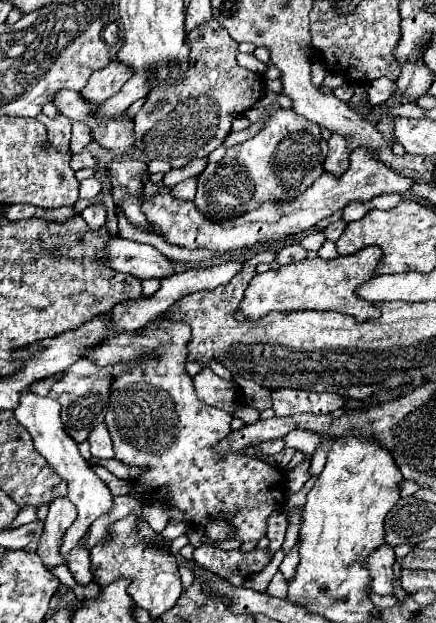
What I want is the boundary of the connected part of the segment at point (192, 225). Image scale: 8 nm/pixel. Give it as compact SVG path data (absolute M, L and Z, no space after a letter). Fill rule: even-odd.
M356 148L350 154L350 166L340 178L334 174L324 172L304 194L300 194L292 202L268 202L260 206L260 210L252 210L240 218L216 224L204 218L194 202L184 202L176 200L170 196L168 188L162 188L160 194L160 184L144 180L144 190L146 190L146 202L142 204L142 212L148 216L150 224L156 226L158 234L162 234L170 244L174 246L184 246L184 248L212 248L212 250L232 250L232 248L244 248L244 246L254 246L258 242L266 242L270 238L286 236L286 234L298 234L304 232L312 226L316 226L322 218L332 216L334 212L342 210L350 202L370 202L376 196L382 194L406 194L412 188L412 178L404 178L396 174L392 168L388 168L384 162L376 158L376 152L372 148Z

